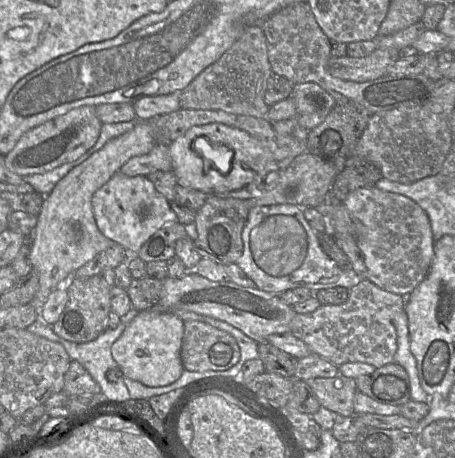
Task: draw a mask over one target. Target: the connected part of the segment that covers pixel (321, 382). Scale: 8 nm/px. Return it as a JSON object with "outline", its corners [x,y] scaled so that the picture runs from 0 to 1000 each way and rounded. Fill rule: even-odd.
{"outline":[[[743,817],[730,825],[675,830],[703,884],[754,910],[774,908],[778,865],[785,843],[780,828]]]}

